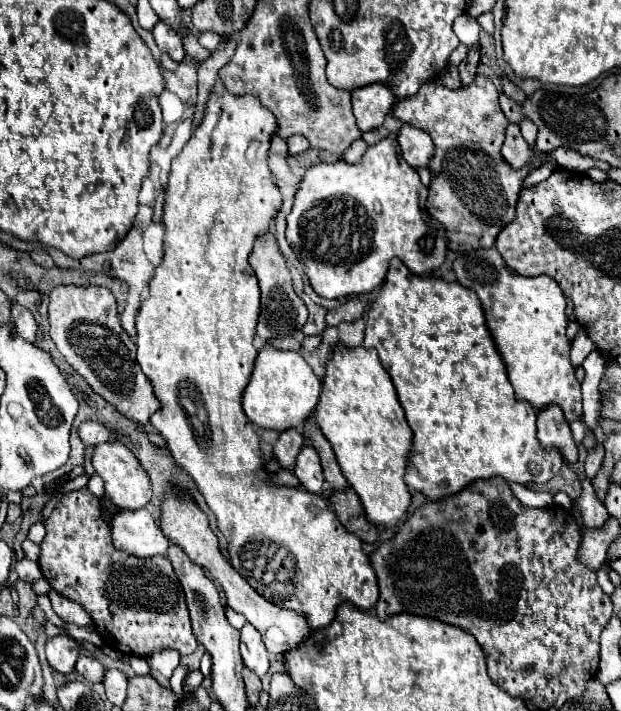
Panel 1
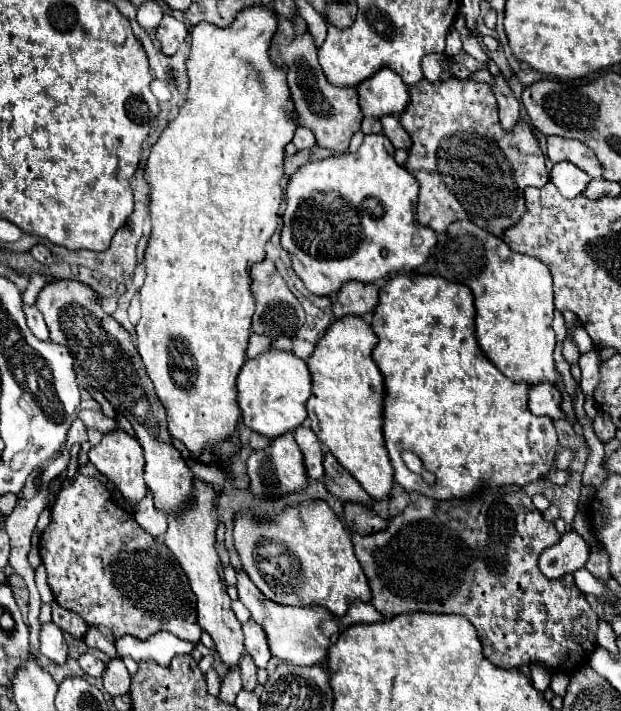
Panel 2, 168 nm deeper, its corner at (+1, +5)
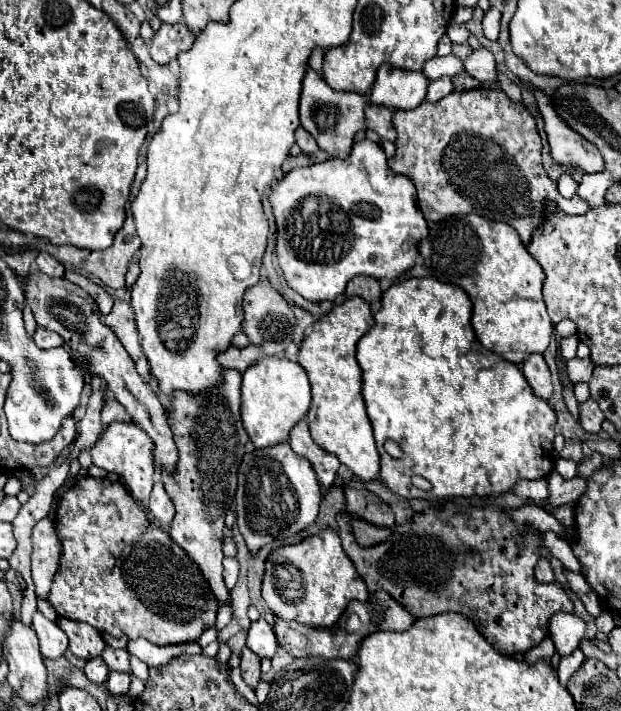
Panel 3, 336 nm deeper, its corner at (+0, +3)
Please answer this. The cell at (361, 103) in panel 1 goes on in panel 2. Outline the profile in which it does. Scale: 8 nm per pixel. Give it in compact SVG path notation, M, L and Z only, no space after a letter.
M382 68L356 90L360 94L360 108L364 116L380 118L384 114L402 114L406 110L408 86L390 68Z

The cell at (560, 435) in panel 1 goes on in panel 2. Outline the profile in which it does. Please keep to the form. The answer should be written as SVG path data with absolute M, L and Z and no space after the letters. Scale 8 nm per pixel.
M538 382L530 386L530 402L528 408L536 414L536 416L550 416L552 420L564 418L562 410L560 410L560 392L554 384L550 382Z

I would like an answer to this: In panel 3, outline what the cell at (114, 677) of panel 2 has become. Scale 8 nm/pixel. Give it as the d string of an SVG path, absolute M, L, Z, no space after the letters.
M109 672L109 678L105 684L111 694L125 694L129 690L129 680L131 676L125 672Z

